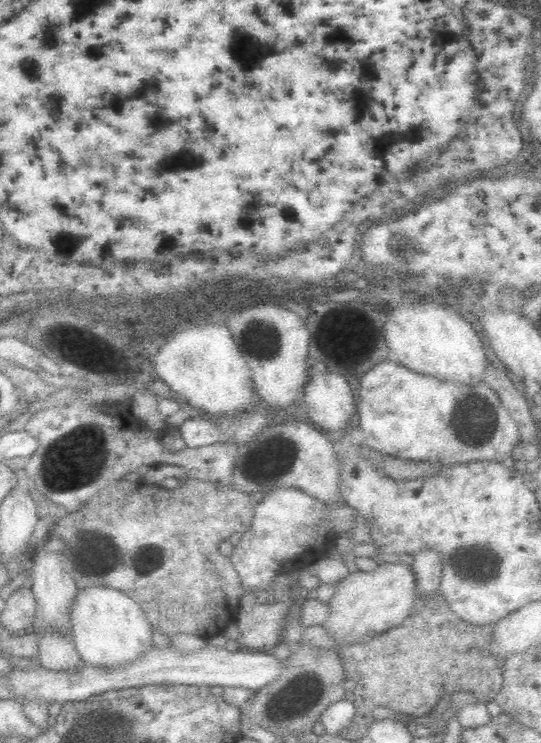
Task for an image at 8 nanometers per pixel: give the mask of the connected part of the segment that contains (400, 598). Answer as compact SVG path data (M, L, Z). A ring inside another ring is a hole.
M386 562L370 572L363 572L353 569L351 573L335 584L334 594L330 602L330 616L322 622L322 628L328 631L328 635L334 636L336 644L354 644L369 639L371 636L380 635L380 632L390 630L392 626L402 624L404 618L410 616L412 606L418 598L416 592L416 582L414 582L414 572L406 564L390 564Z

